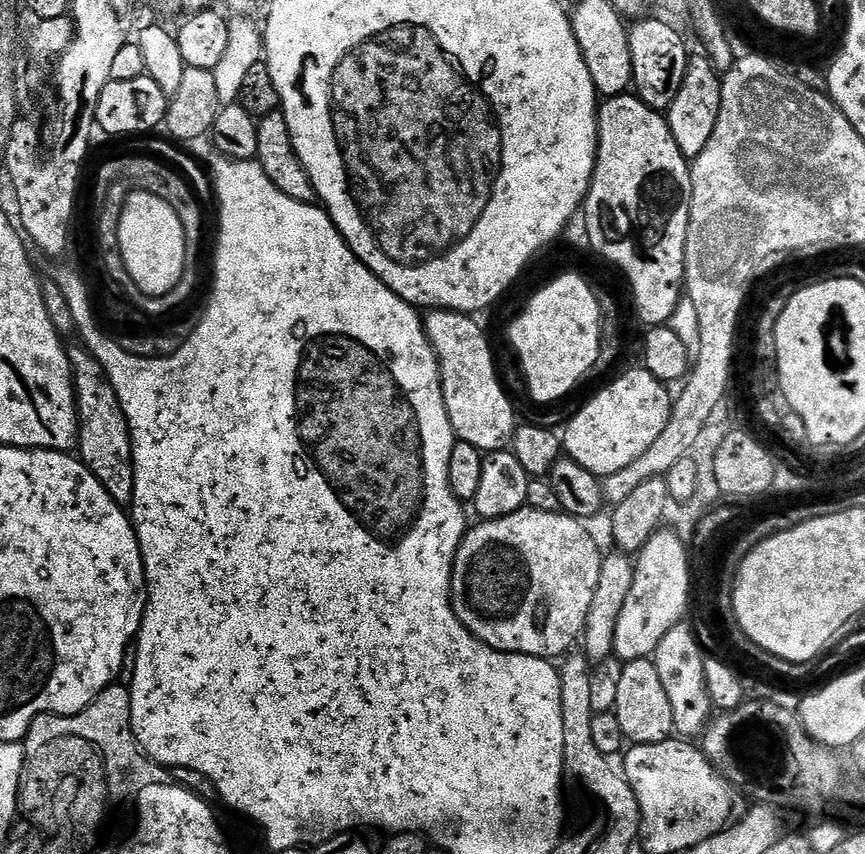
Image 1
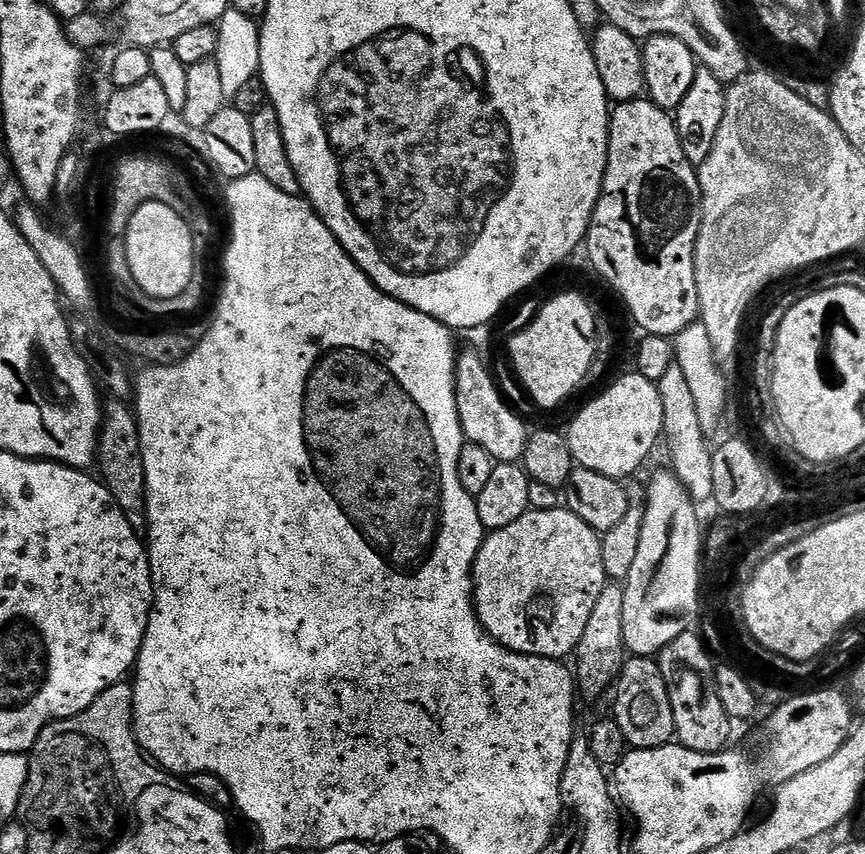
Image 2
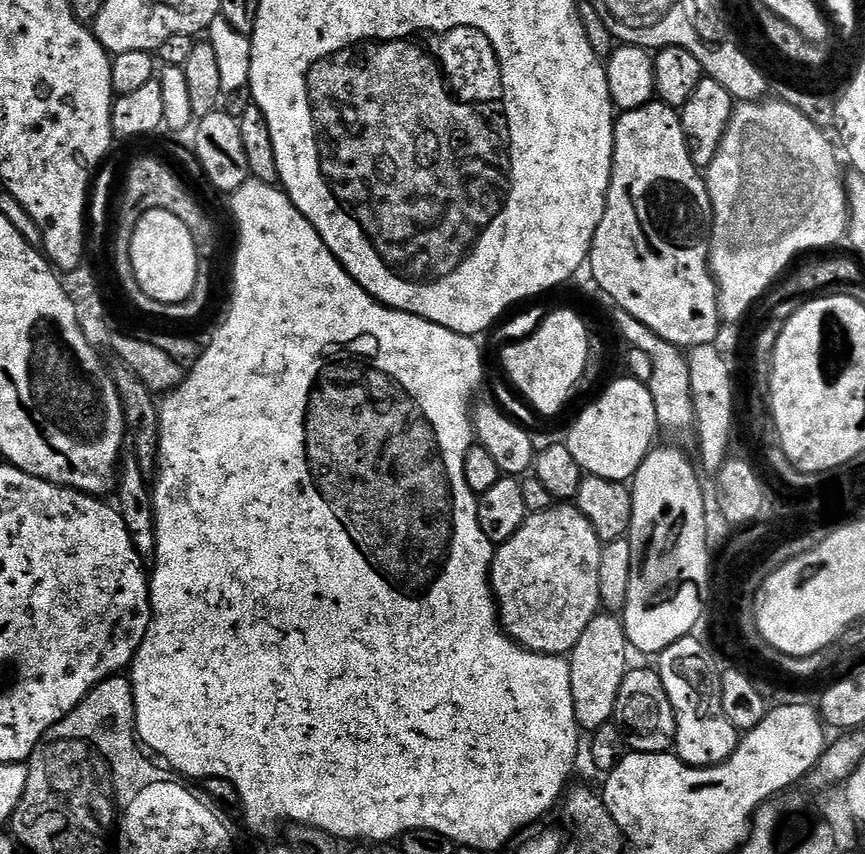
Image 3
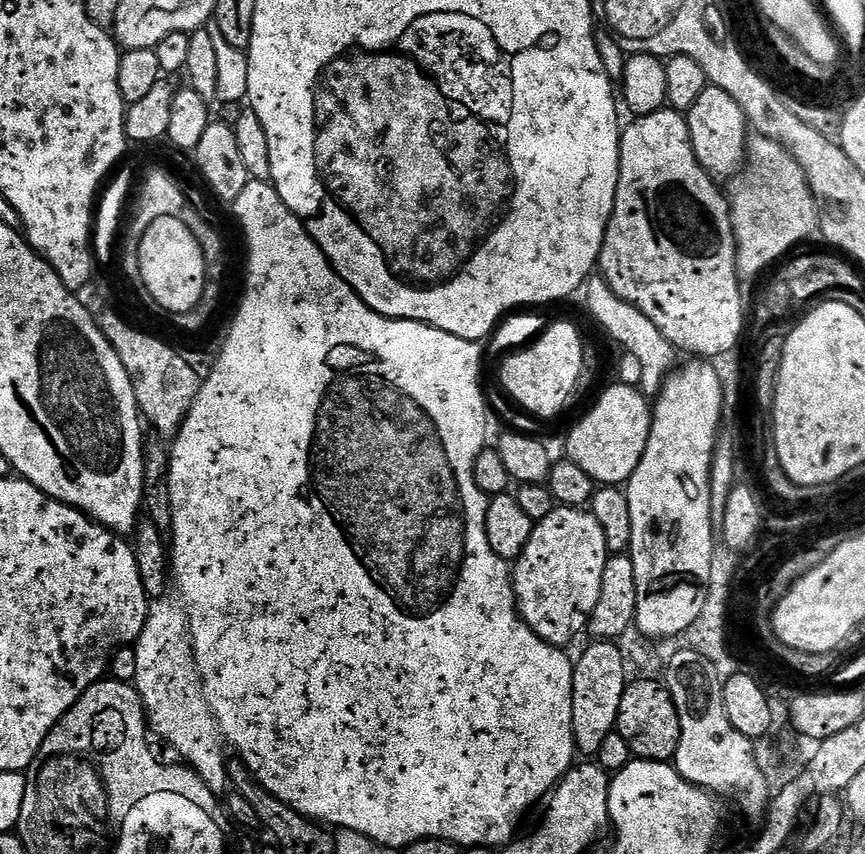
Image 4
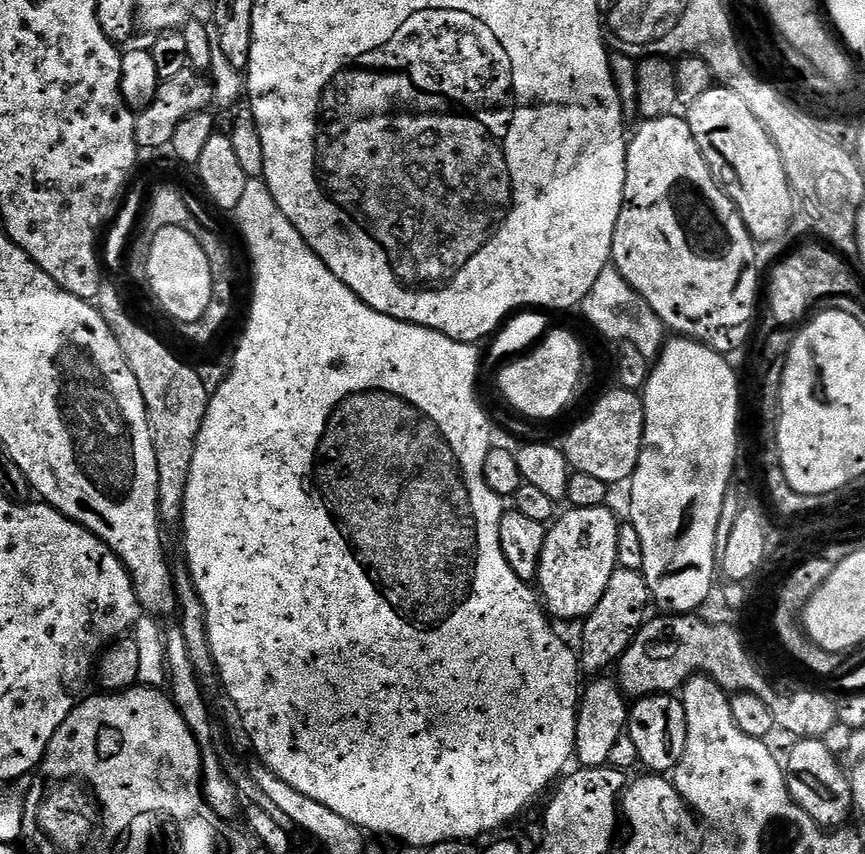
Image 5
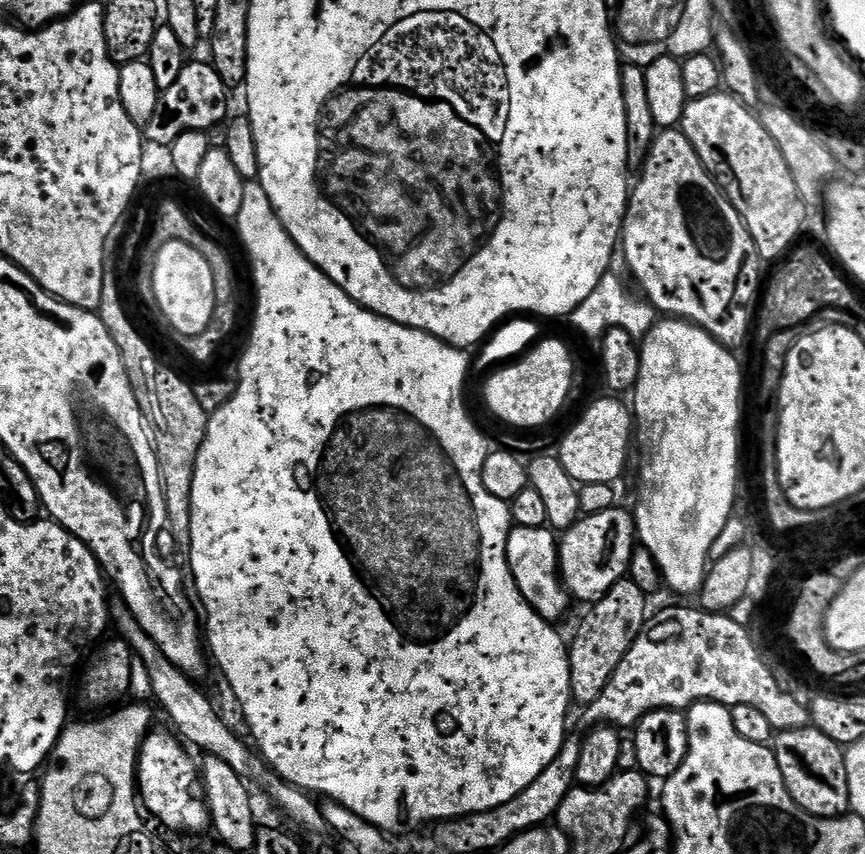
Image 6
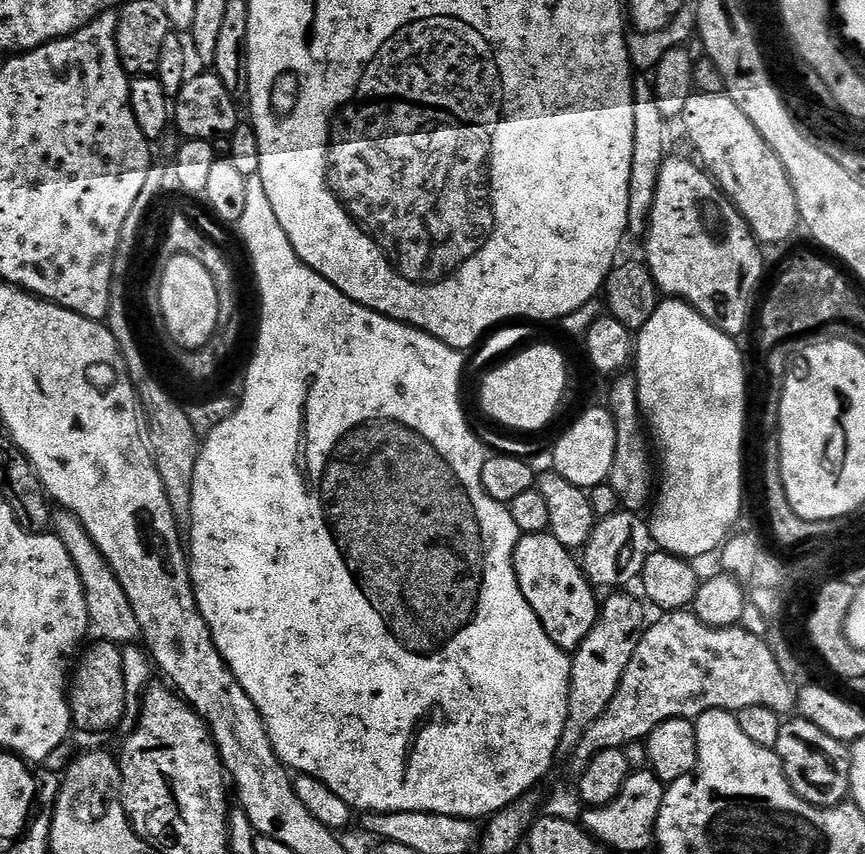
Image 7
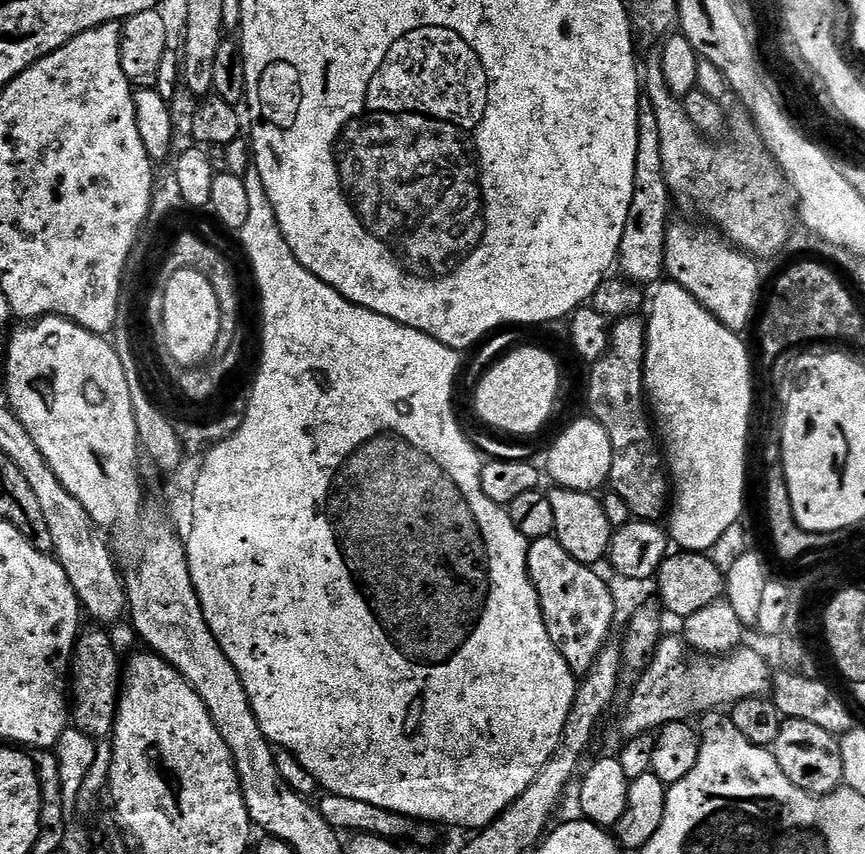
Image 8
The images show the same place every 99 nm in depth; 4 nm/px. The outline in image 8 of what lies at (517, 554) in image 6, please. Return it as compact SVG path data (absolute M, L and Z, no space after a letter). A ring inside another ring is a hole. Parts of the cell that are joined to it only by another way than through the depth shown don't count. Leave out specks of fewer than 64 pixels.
M538 538L528 545L528 577L536 587L540 609L550 634L550 642L566 658L566 666L583 678L594 666L594 658L610 643L608 636L616 624L616 600L595 567L578 562L555 538Z

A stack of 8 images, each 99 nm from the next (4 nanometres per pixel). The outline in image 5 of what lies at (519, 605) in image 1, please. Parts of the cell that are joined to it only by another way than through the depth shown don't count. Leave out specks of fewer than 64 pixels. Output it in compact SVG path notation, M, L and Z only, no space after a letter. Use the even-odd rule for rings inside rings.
M608 506L590 510L569 507L568 513L565 516L557 515L545 531L535 583L540 584L538 596L549 617L557 621L560 619L580 622L592 613L598 602L602 602L602 594L606 594L606 586L610 583L610 574L614 574L618 567L618 534L621 521L616 520L615 514L610 509Z

